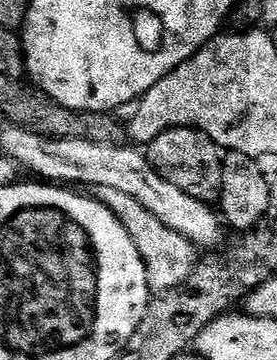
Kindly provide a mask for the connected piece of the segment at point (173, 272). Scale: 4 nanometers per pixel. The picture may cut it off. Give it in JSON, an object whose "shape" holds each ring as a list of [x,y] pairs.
{"shape":[[[96,187],[92,190],[93,197],[100,204],[104,204],[120,220],[120,224],[128,230],[128,236],[132,238],[132,244],[136,244],[136,252],[146,265],[146,275],[150,285],[150,293],[159,296],[183,285],[192,273],[193,268],[200,261],[199,251],[180,232],[172,232],[168,224],[163,224],[144,205],[140,204],[135,197],[120,192],[119,189]]]}

